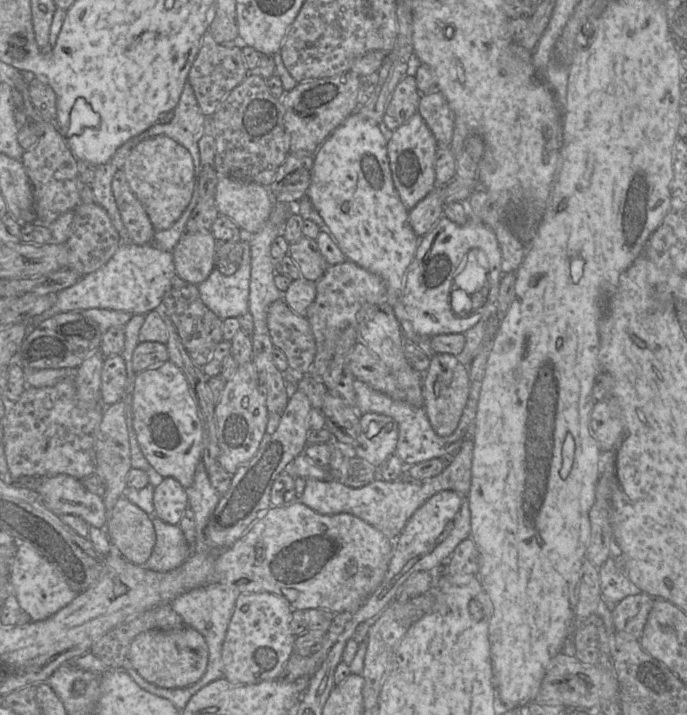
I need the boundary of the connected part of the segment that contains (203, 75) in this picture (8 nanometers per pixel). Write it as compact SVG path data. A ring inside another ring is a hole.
M206 31L187 77L204 116L210 118L222 100L242 83L249 72L244 64L241 48L234 41L218 44L211 33Z

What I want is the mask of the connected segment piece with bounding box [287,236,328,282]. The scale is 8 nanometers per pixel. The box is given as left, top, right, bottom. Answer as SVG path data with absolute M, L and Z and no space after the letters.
M301 237L289 247L288 254L298 265L301 276L317 282L325 273L328 264L318 249L316 239Z

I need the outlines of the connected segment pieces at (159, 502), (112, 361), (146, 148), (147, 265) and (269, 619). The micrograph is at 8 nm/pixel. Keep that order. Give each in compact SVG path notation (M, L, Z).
M166 477L154 490L155 516L166 523L178 525L186 508L188 495L175 478Z
M117 355L106 358L101 372L101 402L108 406L120 401L126 389L125 361Z
M167 136L148 137L131 148L122 170L155 232L170 228L186 209L193 194L194 164L189 151Z
M122 241L105 265L82 276L75 285L58 292L54 305L32 320L41 324L58 313L92 308L146 315L161 305L175 275L172 252L159 250L150 245L136 245L130 241Z
M268 592L240 593L222 645L223 677L232 684L276 680L293 654L292 608L283 596Z

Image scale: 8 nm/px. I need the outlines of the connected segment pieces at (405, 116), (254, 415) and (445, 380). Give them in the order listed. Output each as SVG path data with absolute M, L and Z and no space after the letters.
M407 74L393 92L383 117L383 124L391 132L403 125L417 113L420 97L415 76Z
M252 361L238 366L215 406L216 431L220 449L218 462L227 472L235 474L257 452L265 435L269 411L261 391L259 376Z
M442 353L431 357L429 368L423 374L423 407L433 430L442 437L450 436L458 427L470 393L468 367L455 355Z

